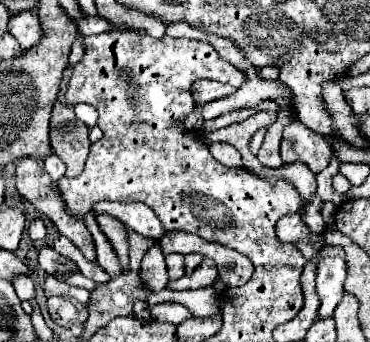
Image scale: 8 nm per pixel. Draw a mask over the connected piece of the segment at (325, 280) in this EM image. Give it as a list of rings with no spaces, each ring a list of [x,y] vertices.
[[[340,256],[318,260],[316,270],[316,292],[320,296],[320,310],[318,316],[326,318],[332,316],[334,308],[342,300],[344,294],[344,280],[346,280],[346,260]]]

